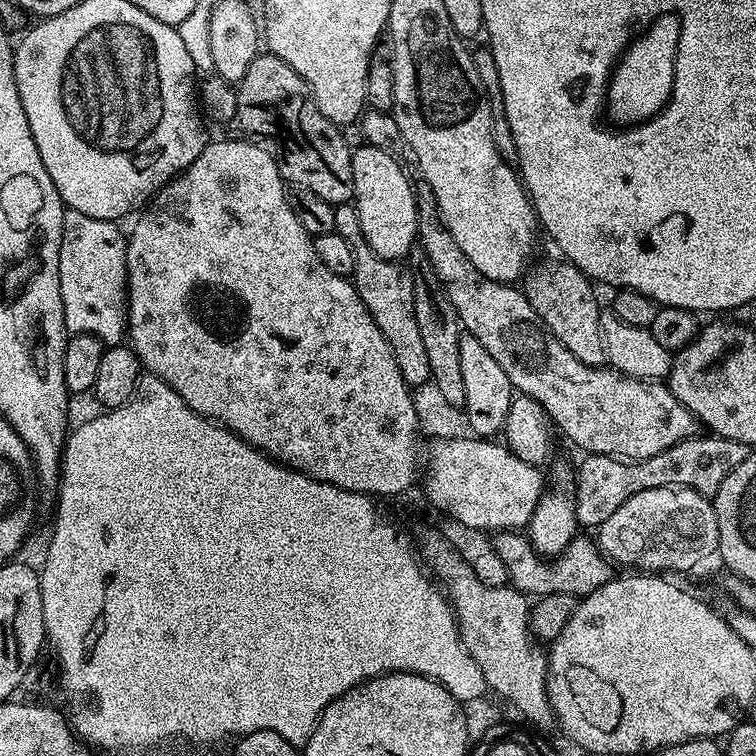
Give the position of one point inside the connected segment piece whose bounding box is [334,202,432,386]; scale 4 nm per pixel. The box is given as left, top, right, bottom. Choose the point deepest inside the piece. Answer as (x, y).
(386, 288)

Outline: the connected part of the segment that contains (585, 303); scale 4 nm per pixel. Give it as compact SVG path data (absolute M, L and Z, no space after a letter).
M563 258L544 260L536 269L523 277L522 291L524 297L534 306L538 318L548 327L549 332L578 362L586 362L597 366L603 365L606 360L604 350L604 336L600 333L600 313L602 305L596 301L596 292L593 281L585 276L582 270L568 263Z

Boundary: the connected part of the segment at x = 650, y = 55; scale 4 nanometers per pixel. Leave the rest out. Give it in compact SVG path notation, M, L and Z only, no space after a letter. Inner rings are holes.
M665 14L647 25L624 49L623 56L617 60L612 70L612 78L606 89L606 112L617 120L617 125L642 124L668 105L668 100L672 96L679 41L680 17Z

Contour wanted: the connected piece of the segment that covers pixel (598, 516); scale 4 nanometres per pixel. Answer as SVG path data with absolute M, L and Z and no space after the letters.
M697 434L670 446L668 450L662 450L660 454L654 454L654 458L639 462L629 462L615 456L585 455L580 468L578 464L576 485L576 518L579 527L599 529L600 524L606 522L606 518L610 518L610 514L614 514L622 502L626 502L626 498L647 488L679 486L693 488L709 498L715 497L726 474L730 474L734 466L746 462L749 451L749 445L743 444L741 440L715 434Z

